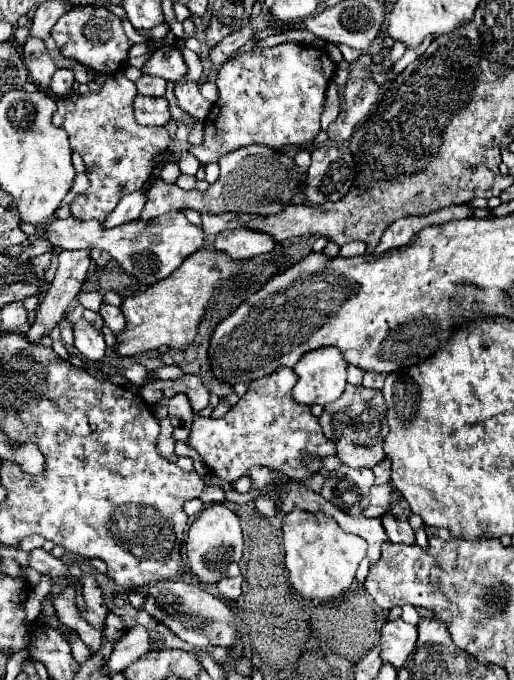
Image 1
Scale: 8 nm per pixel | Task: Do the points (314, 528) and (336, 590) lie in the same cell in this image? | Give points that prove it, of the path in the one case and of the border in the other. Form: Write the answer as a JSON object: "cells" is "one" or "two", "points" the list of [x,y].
{"cells":"one","points":[[329,543],[321,576]]}

